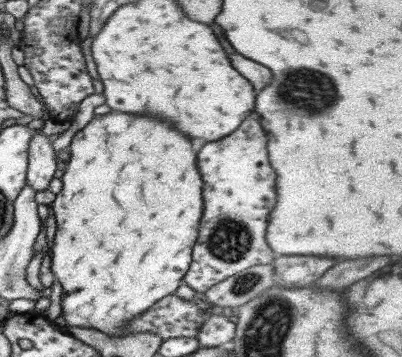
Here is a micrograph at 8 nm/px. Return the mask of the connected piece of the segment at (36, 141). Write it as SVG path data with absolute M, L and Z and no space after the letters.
M39 131L30 138L25 184L34 191L46 190L56 171L56 153L52 141Z

